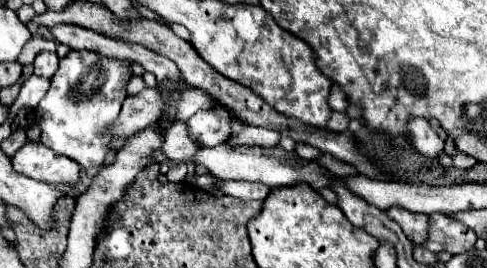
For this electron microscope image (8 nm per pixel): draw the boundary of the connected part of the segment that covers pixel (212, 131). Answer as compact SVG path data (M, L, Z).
M215 105L209 111L197 111L197 115L193 115L187 123L191 139L205 147L225 143L231 135L231 113L223 105Z

